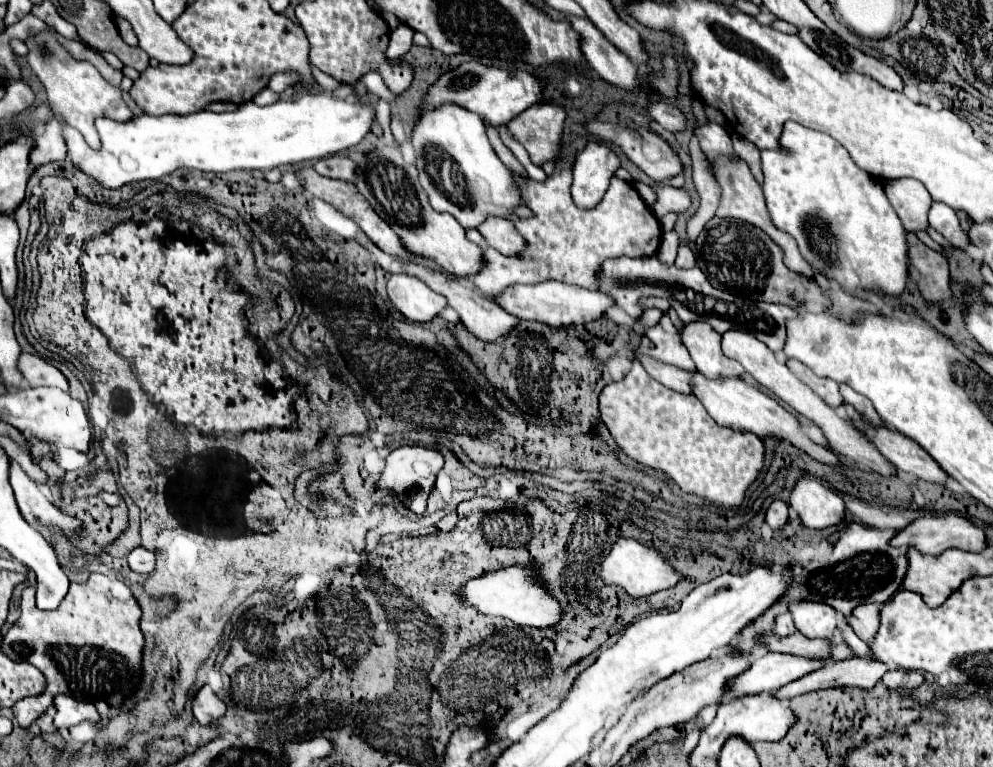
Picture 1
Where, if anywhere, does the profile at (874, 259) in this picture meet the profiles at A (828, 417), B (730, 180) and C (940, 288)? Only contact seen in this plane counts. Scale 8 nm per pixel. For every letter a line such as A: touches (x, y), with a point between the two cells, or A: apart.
A: apart
B: touches (782, 230)
C: touches (907, 254)

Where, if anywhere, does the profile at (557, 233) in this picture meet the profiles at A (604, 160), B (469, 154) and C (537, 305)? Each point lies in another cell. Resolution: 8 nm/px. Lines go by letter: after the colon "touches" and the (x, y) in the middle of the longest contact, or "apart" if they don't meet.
A: touches (572, 181)
B: touches (516, 187)
C: touches (542, 281)

